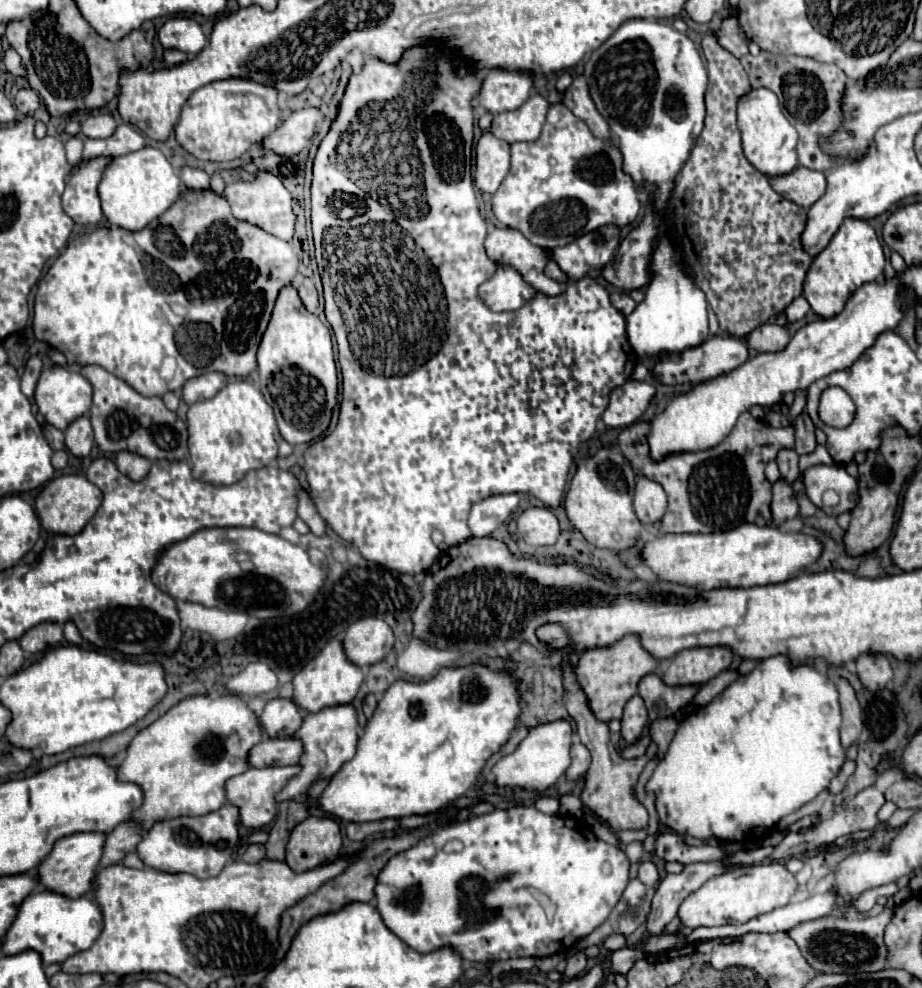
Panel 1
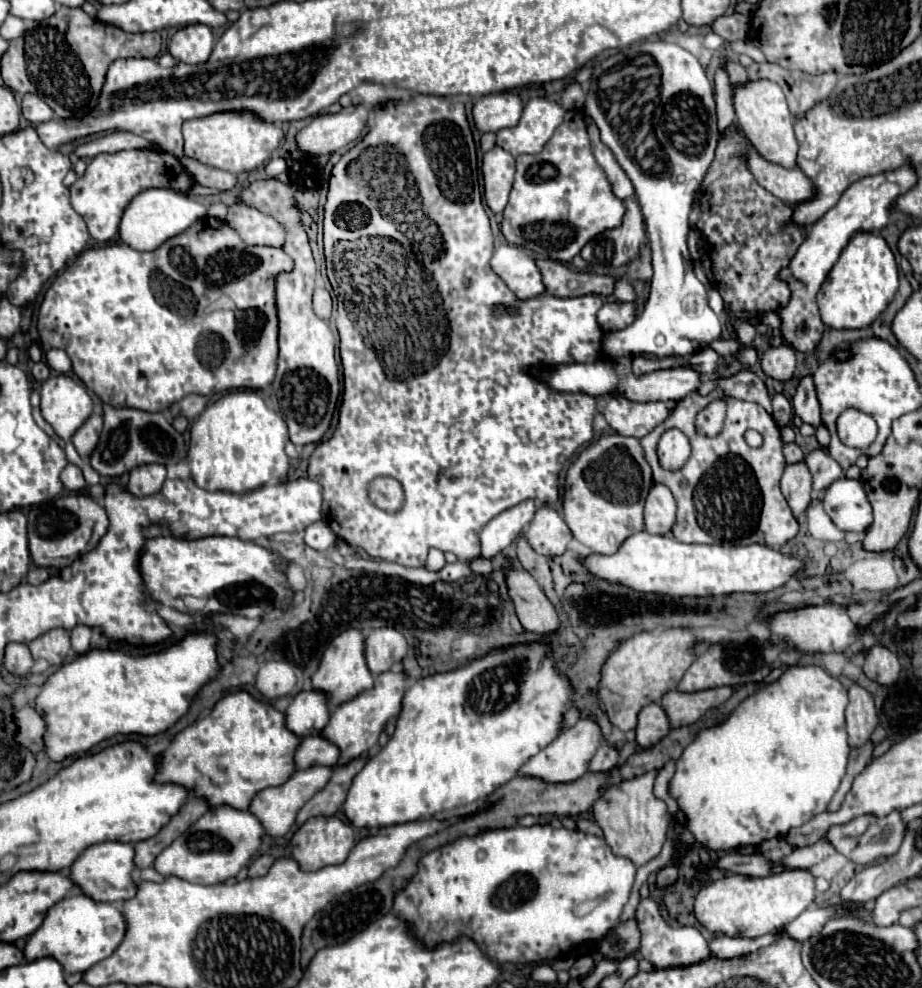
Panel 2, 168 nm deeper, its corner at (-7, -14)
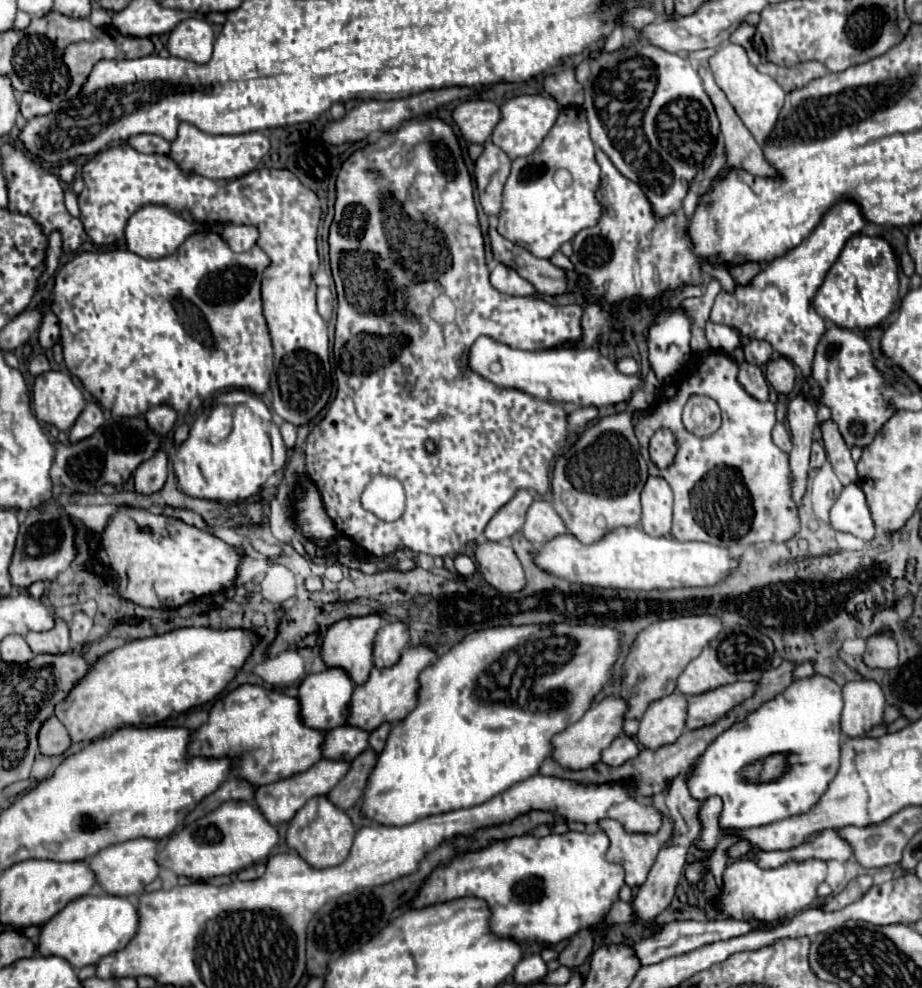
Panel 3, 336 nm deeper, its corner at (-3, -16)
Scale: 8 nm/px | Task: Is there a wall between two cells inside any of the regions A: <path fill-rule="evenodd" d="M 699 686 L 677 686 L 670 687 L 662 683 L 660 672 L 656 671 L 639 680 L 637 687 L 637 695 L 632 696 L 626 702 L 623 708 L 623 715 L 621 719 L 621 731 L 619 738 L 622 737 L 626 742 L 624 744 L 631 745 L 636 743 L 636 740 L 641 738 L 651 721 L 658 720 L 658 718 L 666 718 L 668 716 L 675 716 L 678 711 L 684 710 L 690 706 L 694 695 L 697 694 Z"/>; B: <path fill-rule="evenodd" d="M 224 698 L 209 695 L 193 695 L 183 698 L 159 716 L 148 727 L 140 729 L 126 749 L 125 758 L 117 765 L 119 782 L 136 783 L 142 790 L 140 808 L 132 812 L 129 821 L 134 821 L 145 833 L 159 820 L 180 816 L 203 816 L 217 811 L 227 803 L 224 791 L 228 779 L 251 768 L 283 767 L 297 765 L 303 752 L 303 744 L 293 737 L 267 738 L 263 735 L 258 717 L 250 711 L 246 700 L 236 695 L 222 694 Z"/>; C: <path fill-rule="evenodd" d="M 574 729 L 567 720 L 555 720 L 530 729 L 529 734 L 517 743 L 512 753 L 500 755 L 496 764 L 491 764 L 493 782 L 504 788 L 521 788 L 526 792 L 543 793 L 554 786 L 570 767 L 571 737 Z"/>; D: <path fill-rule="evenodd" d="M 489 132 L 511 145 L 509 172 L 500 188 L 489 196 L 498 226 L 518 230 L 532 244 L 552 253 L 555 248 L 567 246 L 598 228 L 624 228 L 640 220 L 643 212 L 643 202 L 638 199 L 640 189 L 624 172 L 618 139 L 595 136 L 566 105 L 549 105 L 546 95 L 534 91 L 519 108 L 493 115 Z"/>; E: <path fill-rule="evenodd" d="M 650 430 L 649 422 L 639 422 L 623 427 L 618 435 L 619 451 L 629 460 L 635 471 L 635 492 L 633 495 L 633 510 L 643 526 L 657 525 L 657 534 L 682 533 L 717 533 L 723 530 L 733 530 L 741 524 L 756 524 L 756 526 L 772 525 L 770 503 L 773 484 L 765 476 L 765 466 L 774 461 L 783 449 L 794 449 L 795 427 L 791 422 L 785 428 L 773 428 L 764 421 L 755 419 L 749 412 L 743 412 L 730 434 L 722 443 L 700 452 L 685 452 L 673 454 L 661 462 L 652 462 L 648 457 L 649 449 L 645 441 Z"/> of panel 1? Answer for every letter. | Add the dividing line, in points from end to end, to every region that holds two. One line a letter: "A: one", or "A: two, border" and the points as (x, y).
A: two, border (637, 694), (645, 706), (650, 721)
B: two, border (264, 736), (248, 751), (246, 761), (249, 766)
C: one
D: two, border (549, 105), (539, 135), (535, 139), (515, 141), (511, 145)
E: two, border (636, 476), (644, 476), (651, 479), (665, 491), (666, 511), (657, 524)

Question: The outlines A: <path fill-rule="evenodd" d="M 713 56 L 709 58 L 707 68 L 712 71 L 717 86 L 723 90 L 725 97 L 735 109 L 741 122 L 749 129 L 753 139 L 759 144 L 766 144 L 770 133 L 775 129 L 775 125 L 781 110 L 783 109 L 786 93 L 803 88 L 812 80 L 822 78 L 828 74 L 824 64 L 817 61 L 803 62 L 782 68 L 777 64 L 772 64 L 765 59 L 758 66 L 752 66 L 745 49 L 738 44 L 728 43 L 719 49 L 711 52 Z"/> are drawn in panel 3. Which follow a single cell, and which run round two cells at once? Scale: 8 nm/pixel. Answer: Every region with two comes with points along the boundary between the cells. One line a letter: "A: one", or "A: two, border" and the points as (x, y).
A: two, border (755, 68), (770, 75), (786, 92)

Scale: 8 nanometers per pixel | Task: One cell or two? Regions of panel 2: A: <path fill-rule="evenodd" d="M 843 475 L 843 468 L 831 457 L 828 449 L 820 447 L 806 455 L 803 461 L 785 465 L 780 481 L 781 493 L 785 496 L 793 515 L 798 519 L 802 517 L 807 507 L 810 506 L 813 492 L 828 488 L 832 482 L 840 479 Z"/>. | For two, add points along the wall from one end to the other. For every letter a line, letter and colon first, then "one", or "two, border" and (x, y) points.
A: two, border (803, 459), (811, 474), (811, 484), (814, 491)

